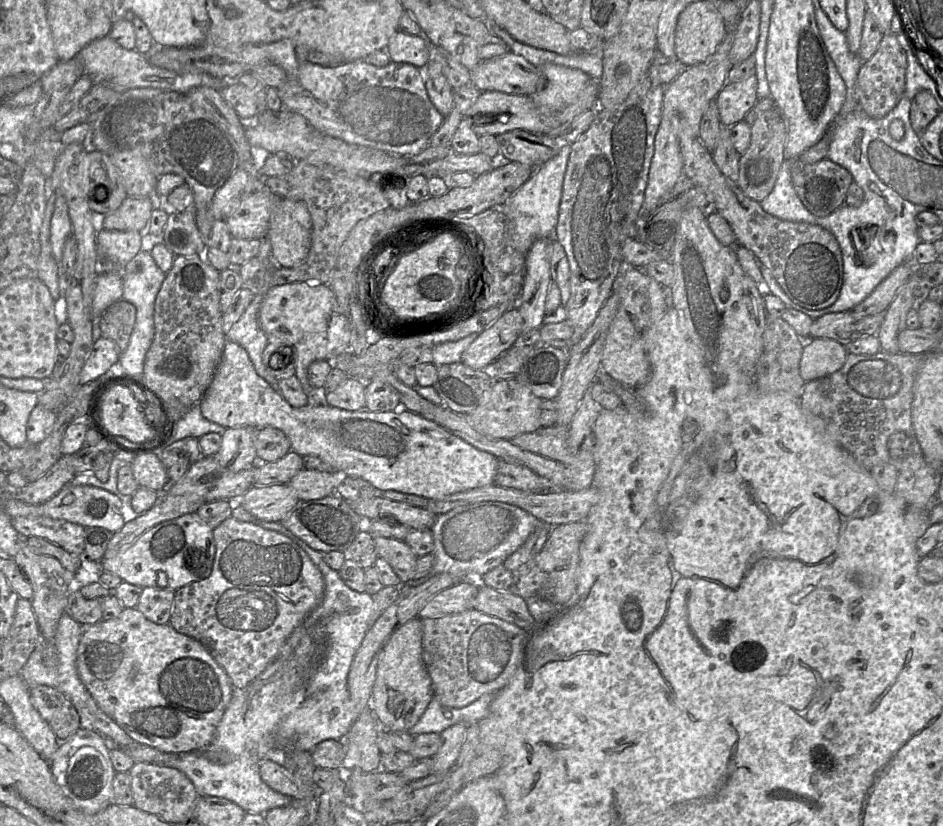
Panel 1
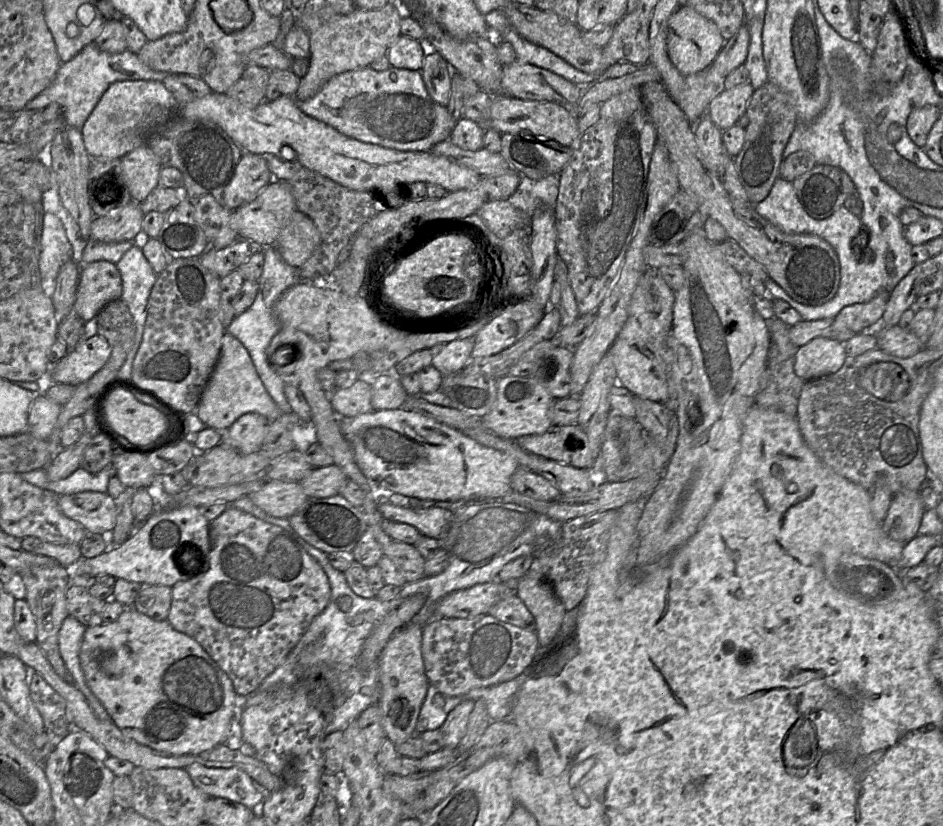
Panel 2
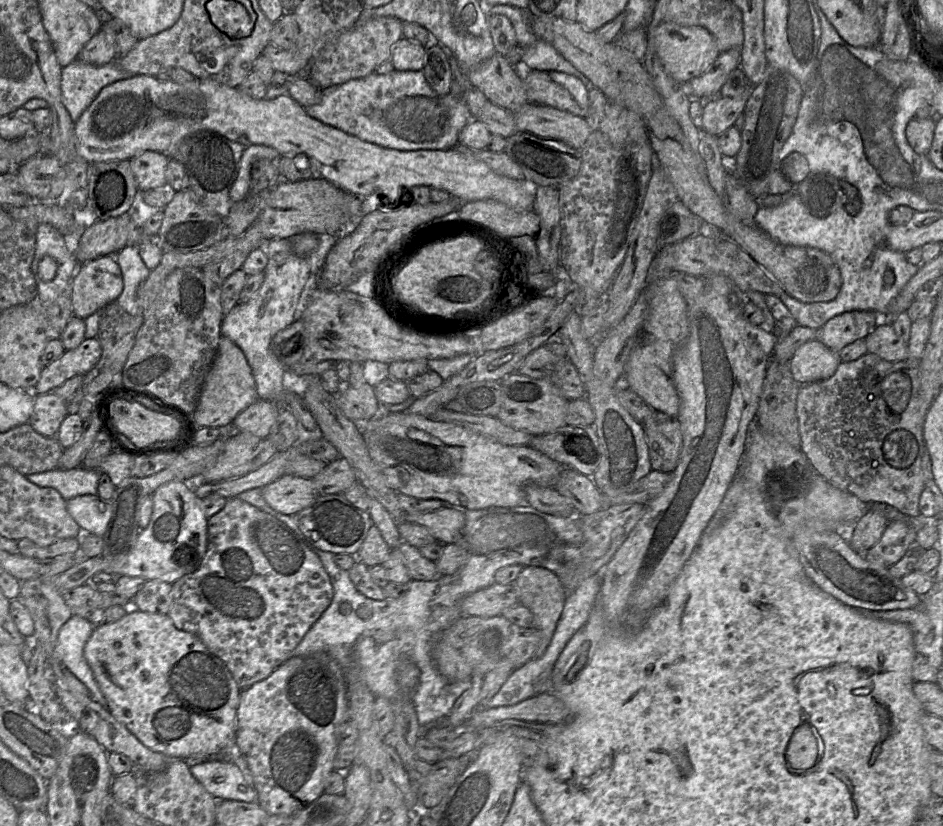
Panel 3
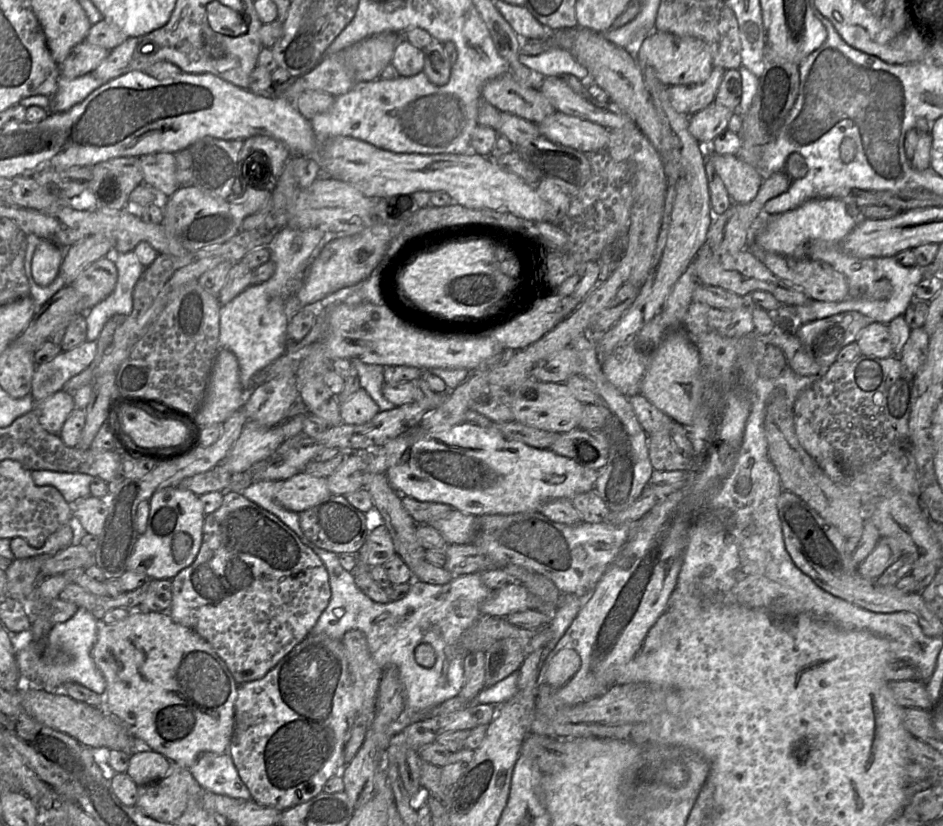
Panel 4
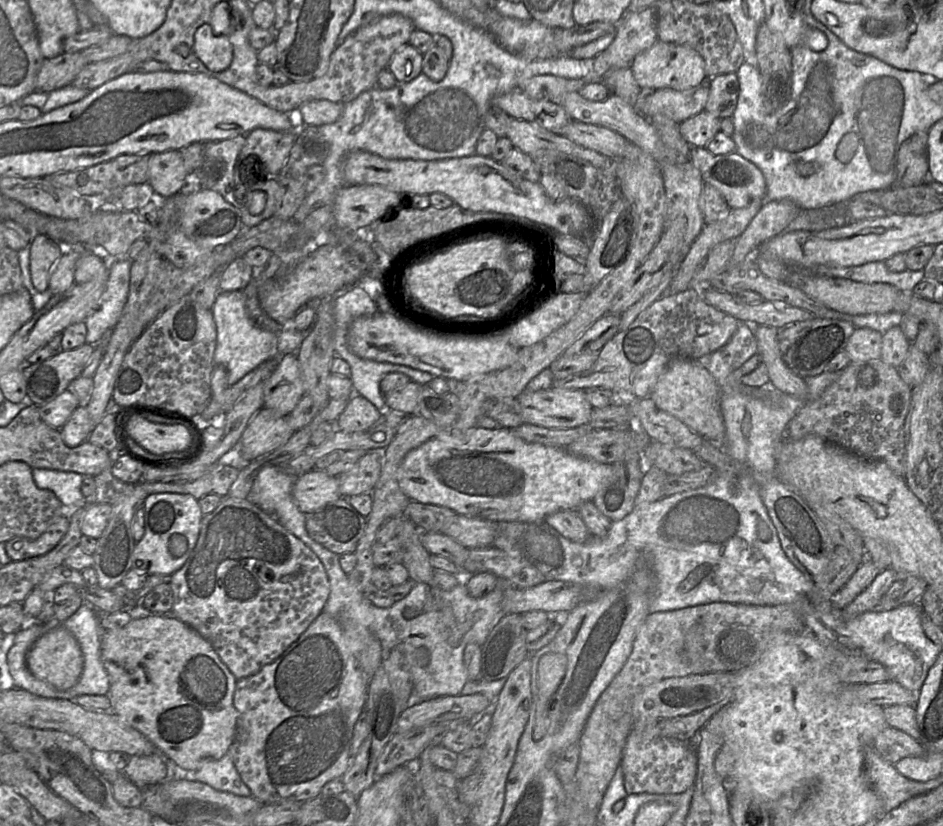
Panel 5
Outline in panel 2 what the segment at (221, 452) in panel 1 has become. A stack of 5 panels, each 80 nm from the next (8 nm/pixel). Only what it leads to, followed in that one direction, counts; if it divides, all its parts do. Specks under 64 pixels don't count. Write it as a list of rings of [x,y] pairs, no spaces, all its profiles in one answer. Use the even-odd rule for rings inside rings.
[[[246,413],[240,416],[224,433],[222,443],[228,443],[231,447],[244,455],[255,453],[262,448],[265,439],[269,420],[257,413]]]

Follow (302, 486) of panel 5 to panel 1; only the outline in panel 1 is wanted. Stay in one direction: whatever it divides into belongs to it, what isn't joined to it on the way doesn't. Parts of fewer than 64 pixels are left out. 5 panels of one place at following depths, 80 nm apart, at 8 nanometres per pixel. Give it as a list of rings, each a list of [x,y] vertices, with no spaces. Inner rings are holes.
[[[289,484],[252,486],[237,501],[256,518],[283,521],[300,501]]]

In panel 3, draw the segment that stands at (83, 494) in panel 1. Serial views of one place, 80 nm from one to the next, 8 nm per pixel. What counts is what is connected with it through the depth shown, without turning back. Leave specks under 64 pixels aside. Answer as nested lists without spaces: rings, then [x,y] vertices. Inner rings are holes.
[[[81,495],[67,500],[66,508],[82,532],[103,536],[111,518],[109,501],[96,495]]]

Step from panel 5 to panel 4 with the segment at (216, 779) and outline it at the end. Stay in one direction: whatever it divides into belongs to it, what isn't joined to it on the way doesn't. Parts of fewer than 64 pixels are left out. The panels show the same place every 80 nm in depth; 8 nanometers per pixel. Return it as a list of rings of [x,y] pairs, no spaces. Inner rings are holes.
[[[227,753],[204,754],[189,770],[204,790],[240,800],[251,800],[250,791]]]

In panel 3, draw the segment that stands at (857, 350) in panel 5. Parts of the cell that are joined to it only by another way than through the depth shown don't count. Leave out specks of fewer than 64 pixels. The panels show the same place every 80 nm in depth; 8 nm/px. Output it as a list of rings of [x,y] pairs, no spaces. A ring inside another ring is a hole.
[[[880,321],[880,324],[865,338],[865,343],[867,352],[881,359],[892,362],[908,359],[907,342],[896,335],[889,321]]]

